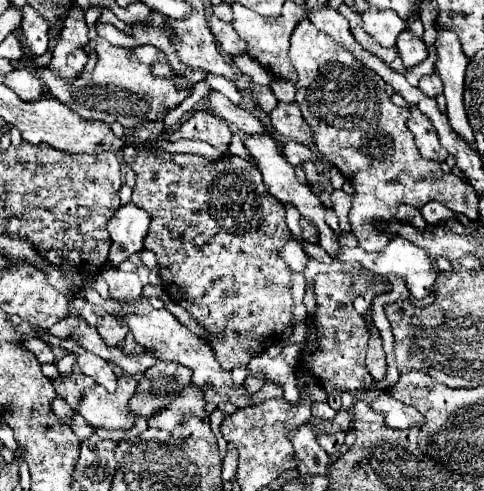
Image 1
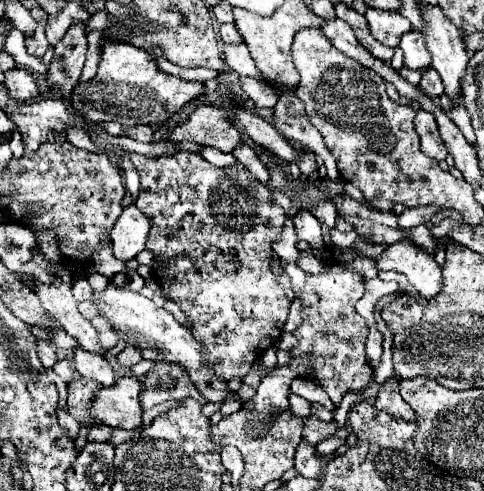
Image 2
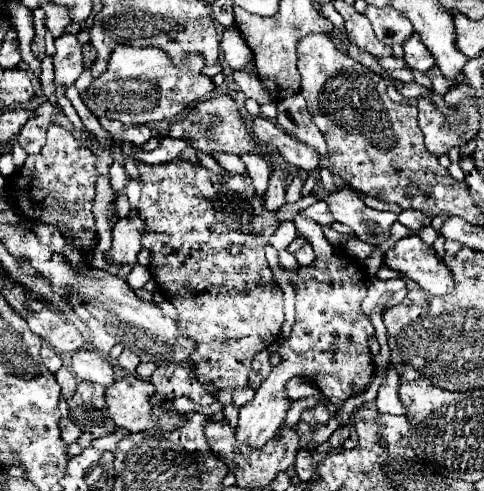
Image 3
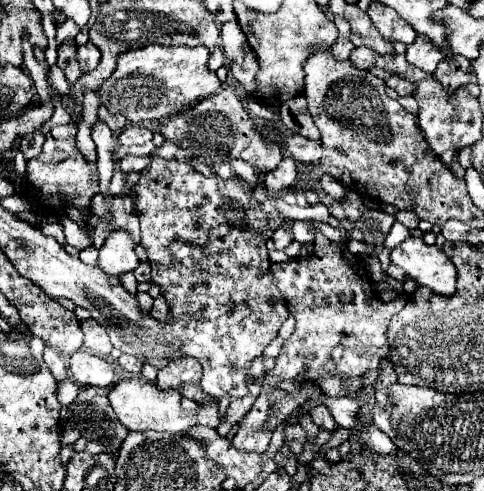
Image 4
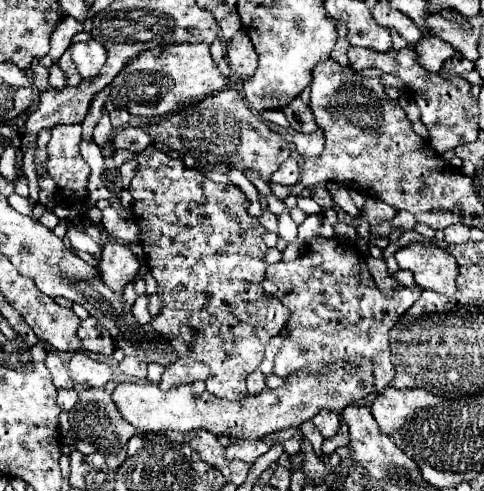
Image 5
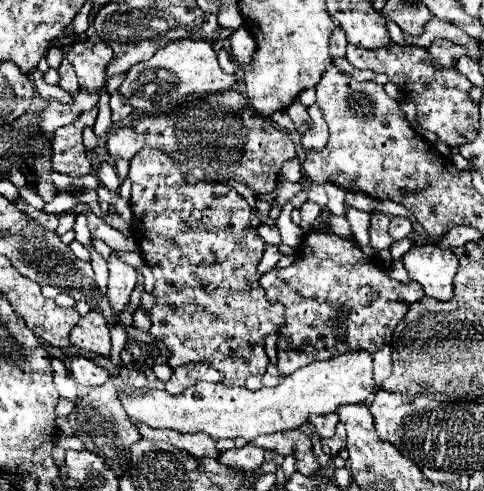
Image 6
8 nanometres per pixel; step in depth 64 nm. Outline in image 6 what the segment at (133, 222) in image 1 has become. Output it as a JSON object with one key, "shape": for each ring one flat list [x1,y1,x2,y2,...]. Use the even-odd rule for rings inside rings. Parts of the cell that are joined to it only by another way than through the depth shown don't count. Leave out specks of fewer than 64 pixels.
{"shape":[[110,256,108,270,110,270,108,302,112,308,112,316,118,318,130,302,130,294,138,282,138,272,136,272,136,268,122,262,118,256]]}

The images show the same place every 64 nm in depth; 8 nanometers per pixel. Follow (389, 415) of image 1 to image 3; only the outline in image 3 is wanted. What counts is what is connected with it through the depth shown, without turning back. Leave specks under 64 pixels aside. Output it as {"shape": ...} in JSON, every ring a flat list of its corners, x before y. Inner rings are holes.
{"shape":[[388,366,384,372,384,380,377,391,376,406,381,413,392,415,406,415,406,408,400,402,398,397,398,388,400,380,398,380,398,372]]}

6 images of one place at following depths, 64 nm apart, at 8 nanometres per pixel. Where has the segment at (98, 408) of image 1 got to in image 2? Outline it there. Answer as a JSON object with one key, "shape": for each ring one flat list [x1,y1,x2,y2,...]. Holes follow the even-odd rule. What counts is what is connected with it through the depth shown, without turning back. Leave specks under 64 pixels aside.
{"shape":[[118,378,112,388,100,388,96,394,96,404,92,404,92,412,96,412,96,416,100,416,100,420,104,420,110,428,136,430,142,426,142,408,138,402,142,390,142,378]]}

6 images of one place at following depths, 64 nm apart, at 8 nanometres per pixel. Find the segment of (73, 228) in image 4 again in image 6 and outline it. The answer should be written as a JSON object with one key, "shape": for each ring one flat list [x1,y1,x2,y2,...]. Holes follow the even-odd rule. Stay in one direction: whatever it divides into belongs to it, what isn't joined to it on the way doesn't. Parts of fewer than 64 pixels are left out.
{"shape":[[90,248,90,254,92,254,90,264,92,264,94,272,96,272,96,286,100,290,106,290,106,286,108,286,108,266,106,266,106,262,102,260,102,256,94,248]]}

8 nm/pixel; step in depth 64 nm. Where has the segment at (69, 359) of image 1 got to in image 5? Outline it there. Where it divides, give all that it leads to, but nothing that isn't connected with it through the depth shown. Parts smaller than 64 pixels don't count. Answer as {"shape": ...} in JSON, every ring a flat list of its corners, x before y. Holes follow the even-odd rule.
{"shape":[[59,389,57,396,57,405,62,411,70,411,78,401,78,392,76,390]]}

